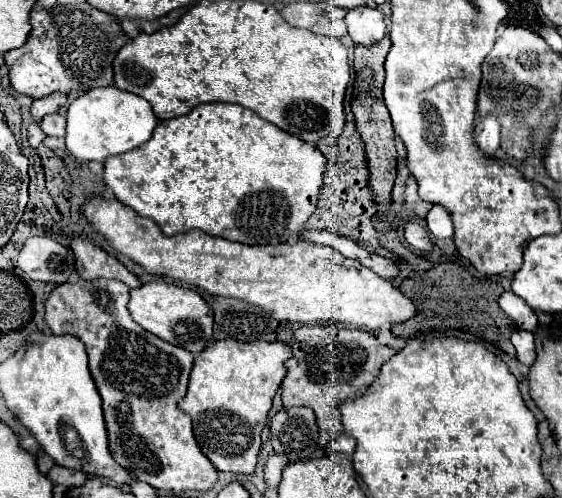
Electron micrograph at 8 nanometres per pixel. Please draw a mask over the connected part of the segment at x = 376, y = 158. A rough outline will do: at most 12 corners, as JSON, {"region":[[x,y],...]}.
{"region":[[386,35],[356,45],[352,111],[366,143],[370,189],[386,205],[396,145],[384,103]]}

